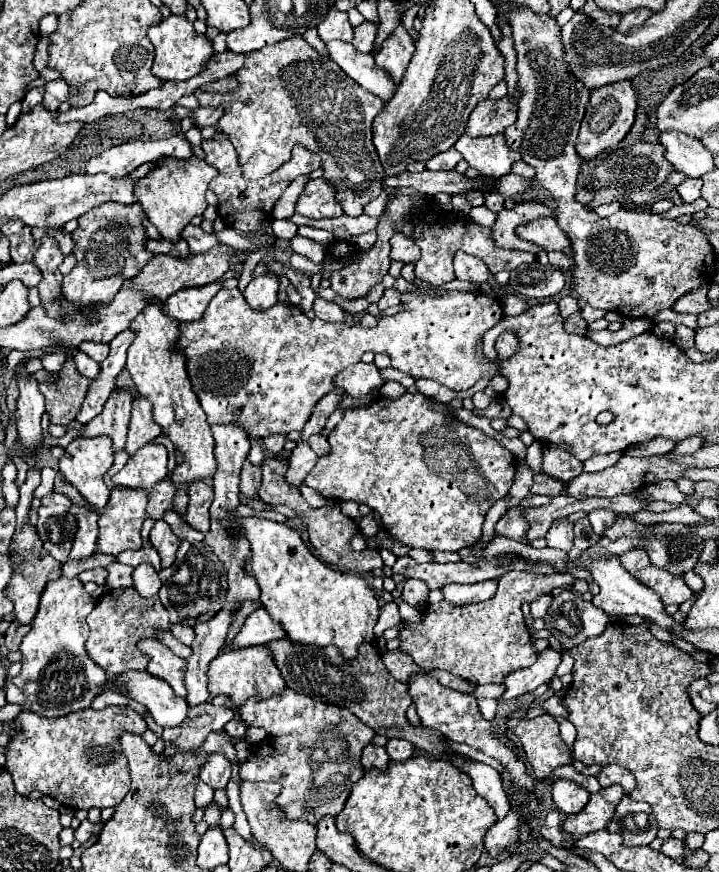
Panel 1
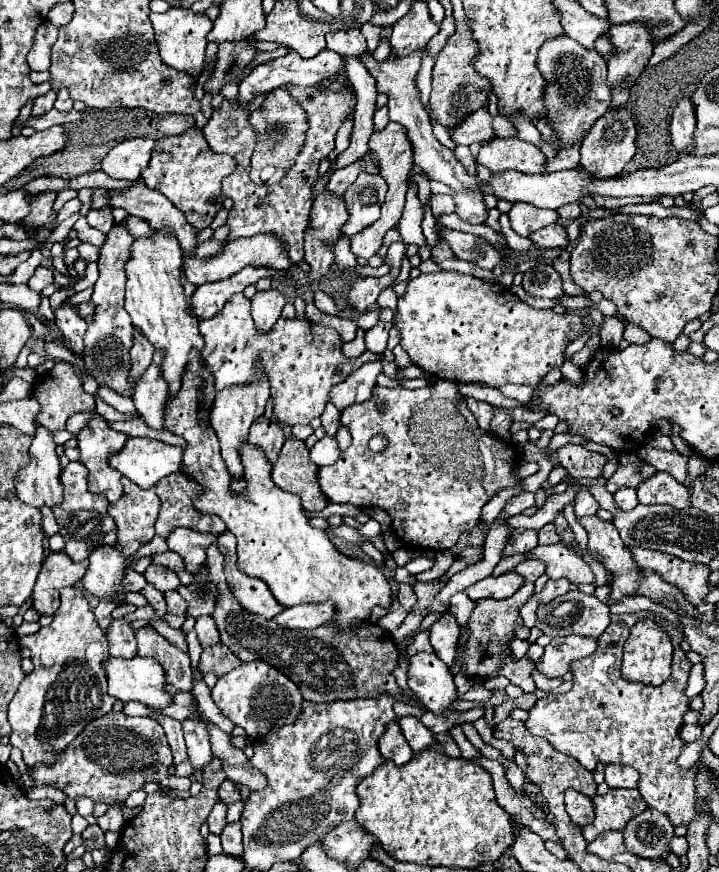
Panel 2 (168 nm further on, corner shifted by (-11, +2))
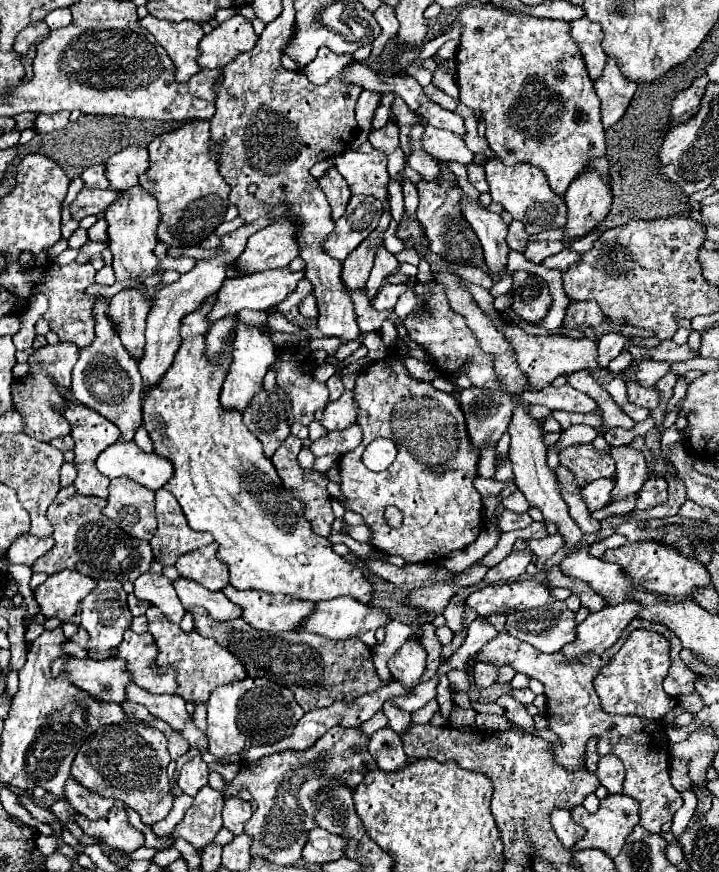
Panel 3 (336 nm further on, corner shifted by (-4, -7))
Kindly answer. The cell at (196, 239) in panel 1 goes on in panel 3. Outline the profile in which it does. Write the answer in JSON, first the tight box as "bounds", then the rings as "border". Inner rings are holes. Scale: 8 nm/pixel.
{"bounds":[69,189,121,221],"border":[[[81,189],[77,199],[69,205],[71,217],[75,221],[81,221],[87,215],[105,213],[107,207],[119,199],[119,193],[121,191],[113,191],[113,189]]]}

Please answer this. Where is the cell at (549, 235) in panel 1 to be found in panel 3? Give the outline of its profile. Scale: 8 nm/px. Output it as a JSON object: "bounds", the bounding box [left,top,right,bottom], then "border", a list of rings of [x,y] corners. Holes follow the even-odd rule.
{"bounds":[525,241,563,263],"border":[[[529,241],[527,249],[525,249],[525,257],[533,263],[541,263],[545,257],[555,255],[563,249],[561,241]]]}

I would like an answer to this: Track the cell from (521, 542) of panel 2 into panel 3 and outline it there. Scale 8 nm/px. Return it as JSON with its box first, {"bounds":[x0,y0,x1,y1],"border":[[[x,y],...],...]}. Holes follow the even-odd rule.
{"bounds":[485,547,533,585],"border":[[[529,547],[517,551],[513,549],[501,563],[497,563],[495,567],[491,567],[485,575],[485,583],[489,585],[501,585],[501,583],[509,583],[515,581],[517,577],[521,577],[529,565],[529,561],[533,559],[533,553]]]}

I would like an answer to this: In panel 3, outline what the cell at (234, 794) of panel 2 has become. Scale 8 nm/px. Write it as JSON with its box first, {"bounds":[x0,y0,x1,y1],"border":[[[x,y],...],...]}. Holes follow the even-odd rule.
{"bounds":[223,797,253,835],"border":[[[229,797],[229,799],[225,799],[225,807],[223,807],[223,827],[227,827],[233,835],[241,835],[243,825],[251,817],[251,813],[253,811],[251,811],[249,801]]]}

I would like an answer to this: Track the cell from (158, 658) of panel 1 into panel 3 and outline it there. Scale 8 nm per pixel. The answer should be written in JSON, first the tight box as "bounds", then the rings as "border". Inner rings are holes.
{"bounds":[119,629,177,693],"border":[[[131,629],[125,631],[125,637],[119,645],[119,657],[127,659],[127,667],[135,675],[135,683],[151,693],[175,693],[177,691],[177,671],[167,667],[161,675],[155,671],[159,649],[151,633],[137,635]]]}

